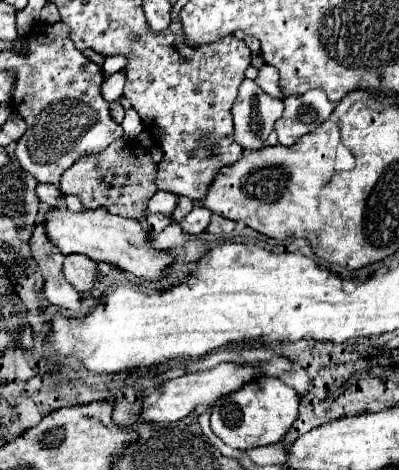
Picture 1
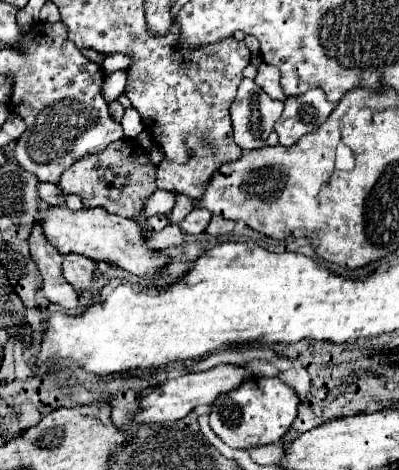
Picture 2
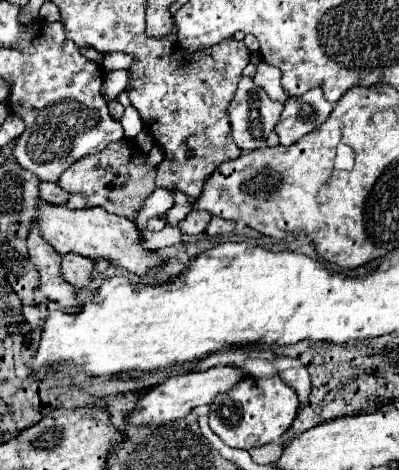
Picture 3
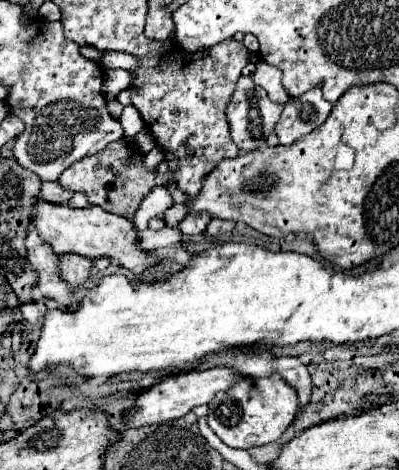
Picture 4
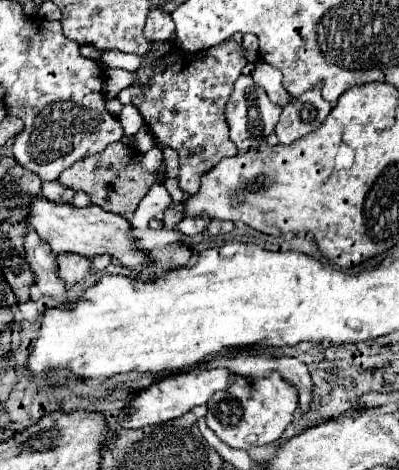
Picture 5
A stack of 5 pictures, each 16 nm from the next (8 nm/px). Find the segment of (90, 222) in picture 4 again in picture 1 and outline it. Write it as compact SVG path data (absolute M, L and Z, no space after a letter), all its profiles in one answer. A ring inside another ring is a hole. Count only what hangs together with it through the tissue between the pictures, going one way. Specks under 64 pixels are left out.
M48 208L44 212L44 230L48 240L62 254L84 254L94 262L108 262L138 278L158 280L172 264L172 256L148 246L148 234L138 220L110 214L106 208L70 212L68 208Z

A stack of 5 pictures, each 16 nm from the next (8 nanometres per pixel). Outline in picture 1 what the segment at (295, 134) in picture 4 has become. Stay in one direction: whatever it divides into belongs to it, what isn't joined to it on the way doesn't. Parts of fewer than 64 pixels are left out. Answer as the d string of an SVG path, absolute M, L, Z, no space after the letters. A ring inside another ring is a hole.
M320 88L308 90L300 96L290 96L284 104L284 114L276 122L276 134L282 146L292 146L304 134L314 132L334 110L334 104Z

